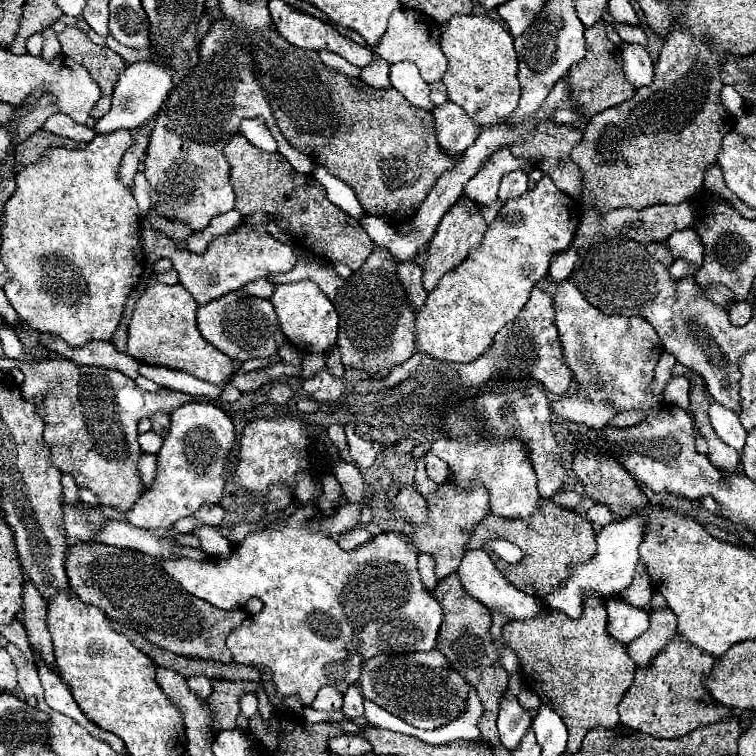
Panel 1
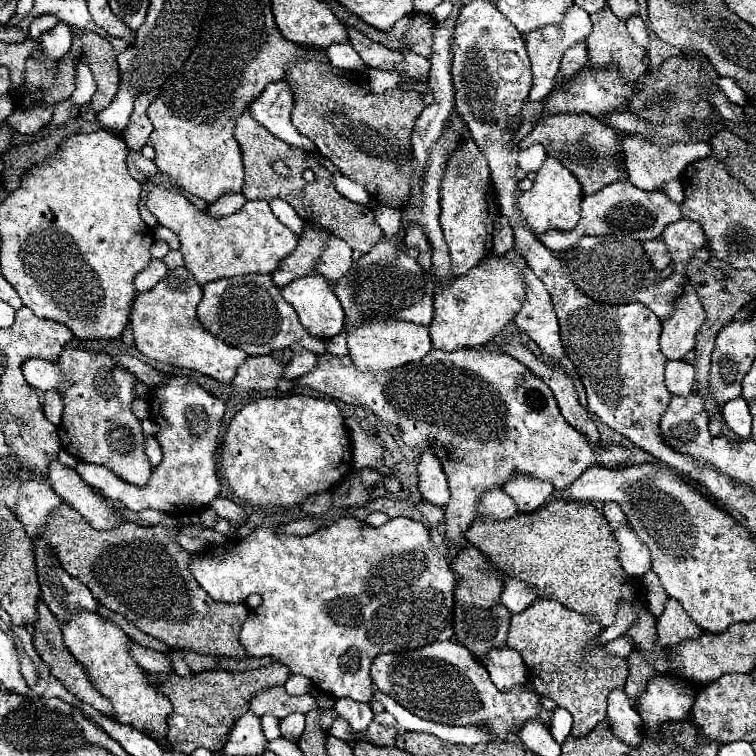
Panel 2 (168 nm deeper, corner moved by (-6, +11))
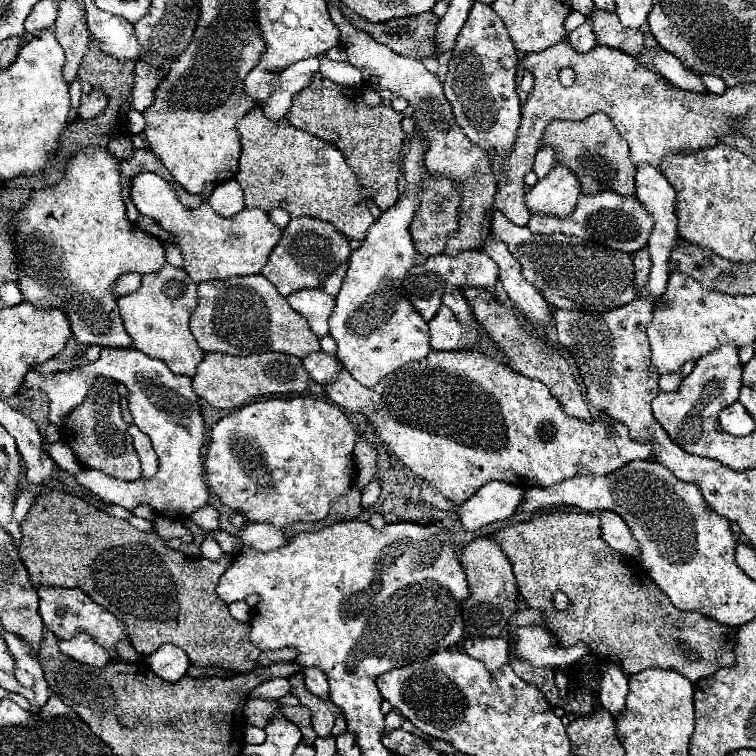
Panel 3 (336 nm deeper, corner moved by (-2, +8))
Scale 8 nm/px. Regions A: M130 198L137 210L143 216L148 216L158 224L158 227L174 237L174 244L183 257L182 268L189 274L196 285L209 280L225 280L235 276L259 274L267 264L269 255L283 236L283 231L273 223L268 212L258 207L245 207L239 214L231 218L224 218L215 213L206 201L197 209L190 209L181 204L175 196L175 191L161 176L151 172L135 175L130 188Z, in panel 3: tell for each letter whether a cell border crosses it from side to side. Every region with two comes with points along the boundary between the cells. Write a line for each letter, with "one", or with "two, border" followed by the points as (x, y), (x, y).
A: one

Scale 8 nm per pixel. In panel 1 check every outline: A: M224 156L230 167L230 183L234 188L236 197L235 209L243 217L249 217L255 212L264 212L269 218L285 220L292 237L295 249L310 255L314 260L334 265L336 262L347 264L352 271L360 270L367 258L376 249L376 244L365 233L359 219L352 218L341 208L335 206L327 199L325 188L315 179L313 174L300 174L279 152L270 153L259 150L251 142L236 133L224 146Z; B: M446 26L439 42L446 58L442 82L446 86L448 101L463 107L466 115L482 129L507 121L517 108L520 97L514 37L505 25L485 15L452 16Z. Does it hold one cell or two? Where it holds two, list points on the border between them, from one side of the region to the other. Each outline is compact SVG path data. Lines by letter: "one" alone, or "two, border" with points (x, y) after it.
A: one
B: one

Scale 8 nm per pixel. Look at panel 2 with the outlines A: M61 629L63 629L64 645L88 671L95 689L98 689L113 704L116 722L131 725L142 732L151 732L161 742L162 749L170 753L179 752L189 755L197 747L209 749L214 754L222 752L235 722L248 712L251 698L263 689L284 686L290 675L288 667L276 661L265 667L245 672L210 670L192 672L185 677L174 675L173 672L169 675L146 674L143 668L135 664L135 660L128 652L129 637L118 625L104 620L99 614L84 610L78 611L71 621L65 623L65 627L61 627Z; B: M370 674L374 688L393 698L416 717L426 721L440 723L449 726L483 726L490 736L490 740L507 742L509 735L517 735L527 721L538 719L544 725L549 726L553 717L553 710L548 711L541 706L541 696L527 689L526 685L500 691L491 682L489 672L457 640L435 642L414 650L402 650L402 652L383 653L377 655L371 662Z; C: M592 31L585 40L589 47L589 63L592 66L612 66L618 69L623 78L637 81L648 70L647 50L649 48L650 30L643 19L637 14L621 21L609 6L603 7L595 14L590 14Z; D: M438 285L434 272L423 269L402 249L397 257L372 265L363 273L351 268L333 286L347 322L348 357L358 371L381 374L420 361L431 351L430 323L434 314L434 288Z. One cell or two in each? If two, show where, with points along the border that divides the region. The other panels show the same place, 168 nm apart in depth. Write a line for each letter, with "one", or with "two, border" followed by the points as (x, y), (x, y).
A: two, border (147, 674), (171, 706), (165, 719), (166, 733), (162, 741)
B: one
C: two, border (625, 21), (626, 31), (629, 36), (646, 50)
D: two, border (347, 324), (358, 324), (366, 317), (385, 316), (429, 326)

